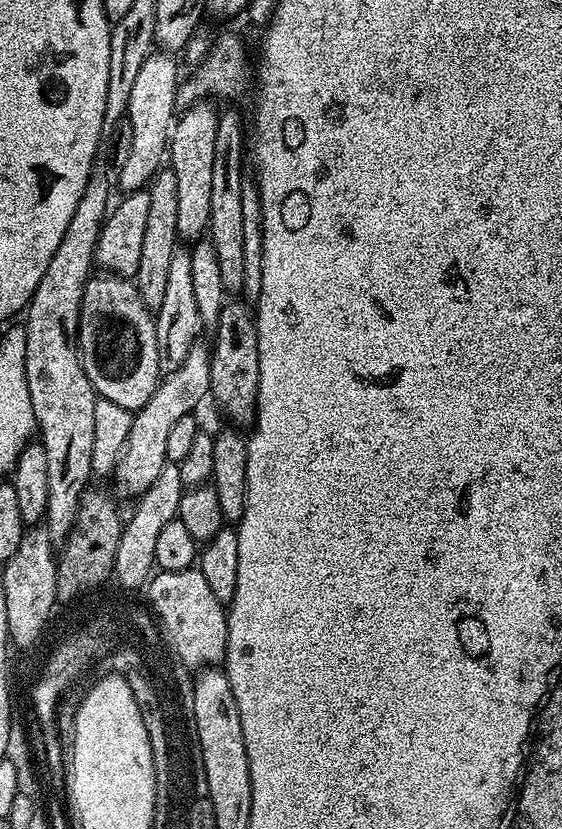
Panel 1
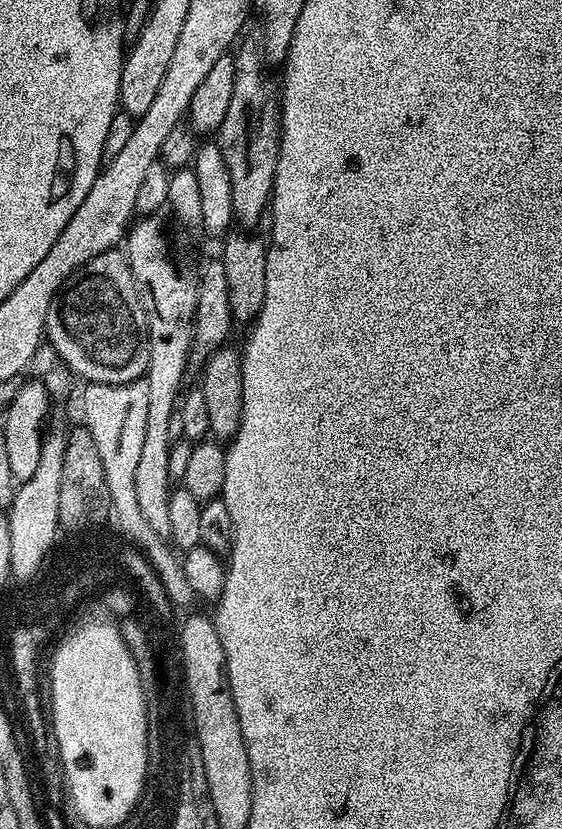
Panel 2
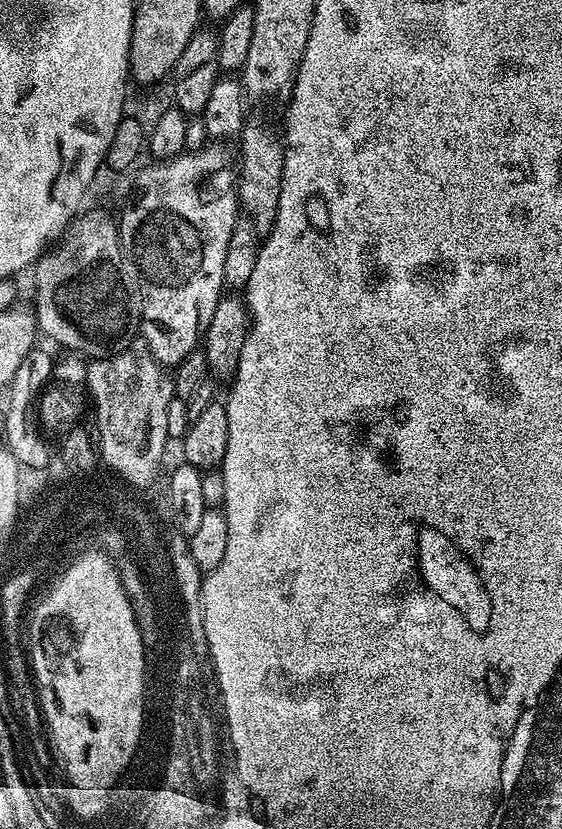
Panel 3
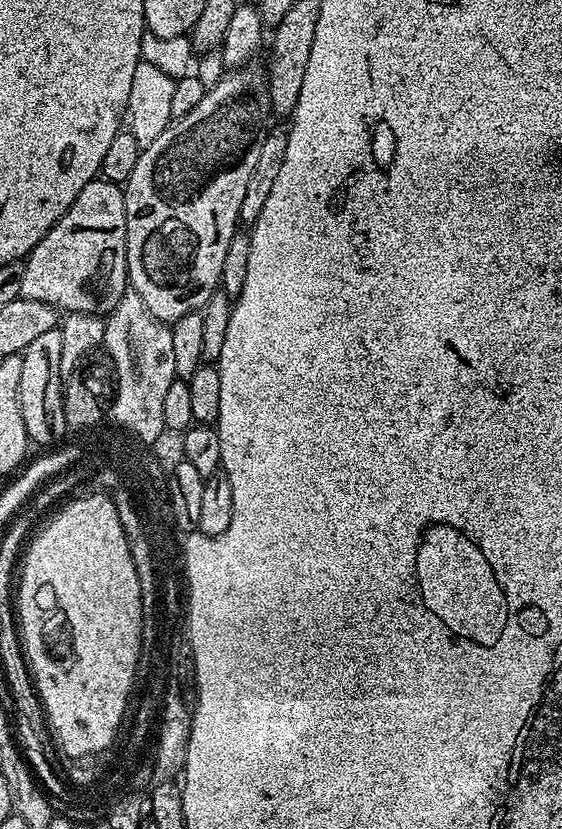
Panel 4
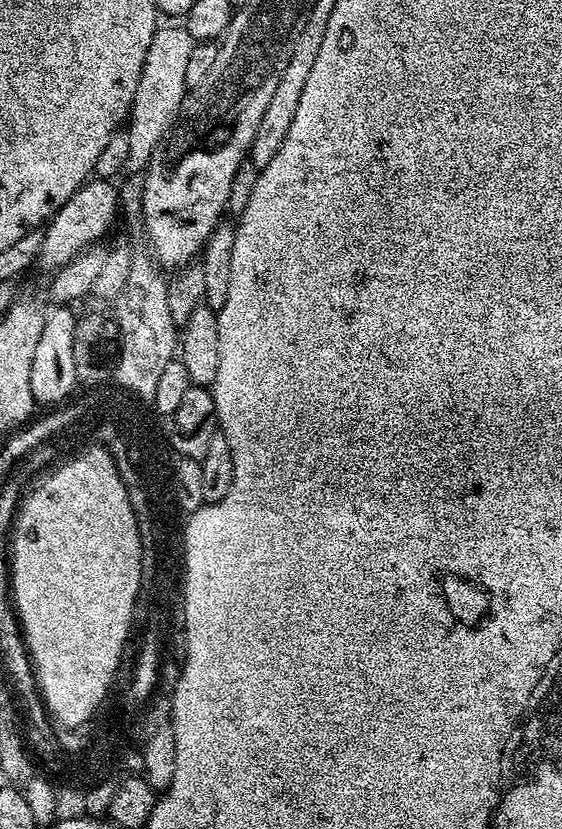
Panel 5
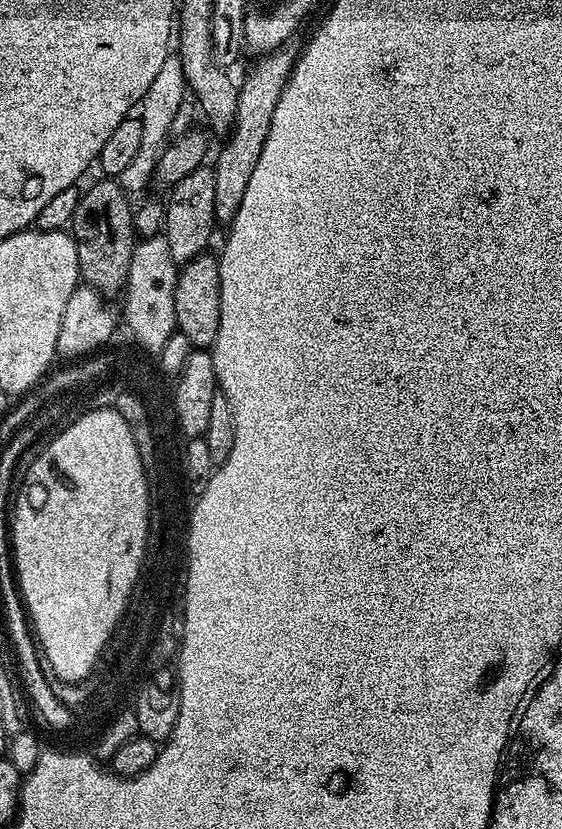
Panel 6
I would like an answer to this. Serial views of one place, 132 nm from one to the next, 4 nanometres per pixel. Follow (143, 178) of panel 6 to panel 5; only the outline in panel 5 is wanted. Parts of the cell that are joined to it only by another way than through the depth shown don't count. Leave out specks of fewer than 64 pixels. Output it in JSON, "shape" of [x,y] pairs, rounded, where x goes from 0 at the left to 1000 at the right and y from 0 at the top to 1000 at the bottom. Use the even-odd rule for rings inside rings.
{"shape":[[[322,30],[279,33],[260,63],[253,90],[246,97],[246,106],[221,157],[230,168],[230,189],[221,201],[226,211],[254,209],[272,188],[274,177],[286,170],[288,162],[304,150],[308,141],[319,136],[335,111],[329,104],[333,76],[347,52]]]}

